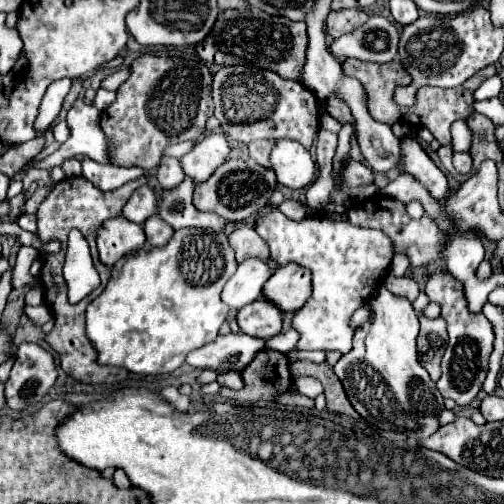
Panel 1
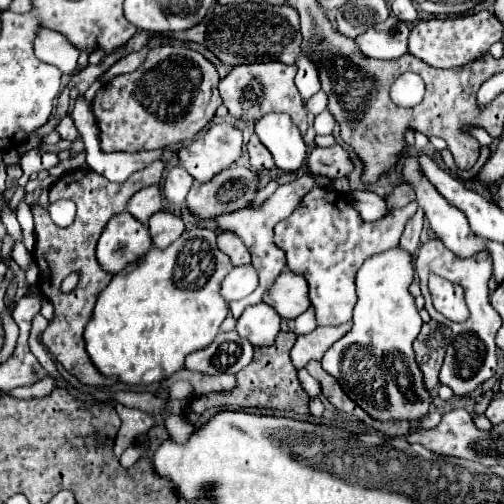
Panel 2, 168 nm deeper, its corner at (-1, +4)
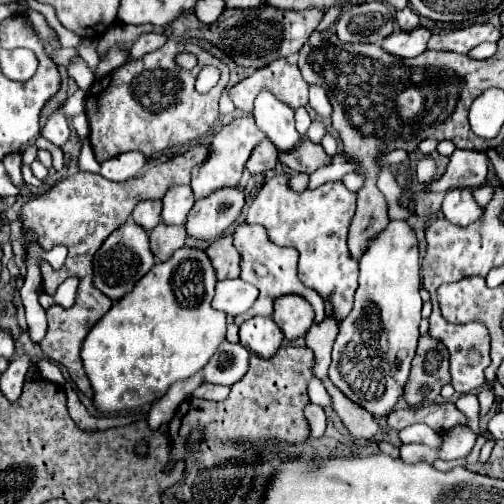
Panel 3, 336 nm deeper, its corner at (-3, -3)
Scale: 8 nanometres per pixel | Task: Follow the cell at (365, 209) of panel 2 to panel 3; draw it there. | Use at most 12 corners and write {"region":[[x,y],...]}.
{"region":[[414,230],[360,258],[330,380],[370,414],[402,396],[422,320]]}

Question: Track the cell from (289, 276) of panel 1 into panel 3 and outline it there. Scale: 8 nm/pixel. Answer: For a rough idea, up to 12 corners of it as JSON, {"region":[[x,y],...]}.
{"region":[[304,298],[276,300],[274,322],[286,340],[304,336],[314,312]]}

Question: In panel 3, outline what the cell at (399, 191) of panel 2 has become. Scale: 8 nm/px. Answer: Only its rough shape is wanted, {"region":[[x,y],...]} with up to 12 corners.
{"region":[[454,150],[426,192],[474,190],[486,182],[484,152]]}

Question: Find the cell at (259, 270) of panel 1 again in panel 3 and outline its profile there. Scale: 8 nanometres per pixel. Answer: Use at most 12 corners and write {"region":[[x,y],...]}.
{"region":[[240,278],[216,284],[212,308],[244,314],[258,290]]}

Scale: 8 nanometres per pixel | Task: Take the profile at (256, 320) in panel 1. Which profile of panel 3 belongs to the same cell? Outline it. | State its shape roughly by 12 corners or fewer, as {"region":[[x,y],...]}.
{"region":[[272,318],[240,326],[240,344],[272,358],[284,336]]}

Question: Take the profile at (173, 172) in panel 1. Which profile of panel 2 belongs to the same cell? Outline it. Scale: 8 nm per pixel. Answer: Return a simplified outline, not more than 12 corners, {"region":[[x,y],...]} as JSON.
{"region":[[174,165],[164,177],[164,197],[182,203],[194,179]]}

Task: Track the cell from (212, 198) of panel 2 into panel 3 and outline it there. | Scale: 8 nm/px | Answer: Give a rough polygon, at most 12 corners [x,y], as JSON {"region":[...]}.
{"region":[[222,188],[196,200],[188,236],[210,242],[236,222],[244,194]]}

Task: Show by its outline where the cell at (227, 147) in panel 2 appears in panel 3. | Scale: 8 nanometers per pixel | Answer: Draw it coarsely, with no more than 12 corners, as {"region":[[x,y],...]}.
{"region":[[238,116],[192,170],[196,198],[238,186],[264,132],[254,116]]}

